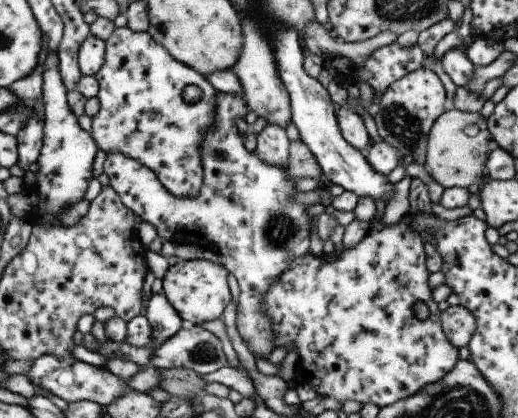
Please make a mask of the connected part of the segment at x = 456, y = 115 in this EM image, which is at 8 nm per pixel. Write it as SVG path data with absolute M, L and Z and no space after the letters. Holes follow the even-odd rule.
M448 106L447 109L434 121L426 149L425 168L430 176L445 189L464 187L487 181L486 162L493 149L493 141L487 130L487 119L479 112L469 113ZM478 124L480 132L476 136L468 136L464 130L466 126Z

